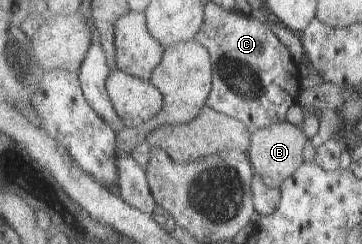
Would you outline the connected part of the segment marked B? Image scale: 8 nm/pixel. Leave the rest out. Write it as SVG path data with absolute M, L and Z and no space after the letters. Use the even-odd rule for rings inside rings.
M288 120L261 129L254 133L253 140L253 146L249 151L252 154L257 172L269 186L277 188L282 187L285 181L293 177L297 170L307 162L305 150L307 150L307 145L312 138L307 136L303 126Z

